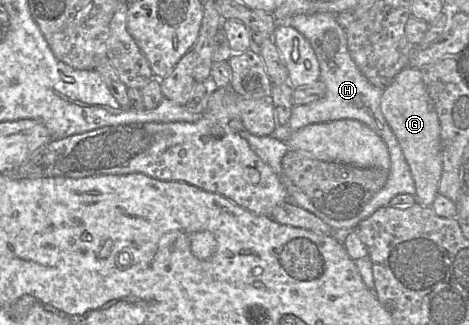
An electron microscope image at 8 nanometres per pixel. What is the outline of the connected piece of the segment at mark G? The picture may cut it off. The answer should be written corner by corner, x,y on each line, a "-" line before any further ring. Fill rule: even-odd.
407,67
383,89
380,101
382,114
397,138
415,183
416,203
431,206
438,195
442,173
440,123
423,82
423,71

